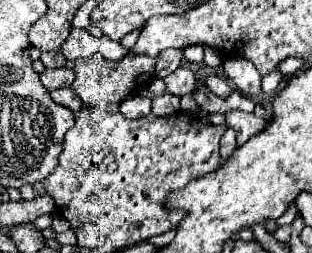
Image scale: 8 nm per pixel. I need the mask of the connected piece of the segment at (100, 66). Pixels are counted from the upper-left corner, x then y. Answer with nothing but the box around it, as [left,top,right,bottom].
[71,53,157,107]

